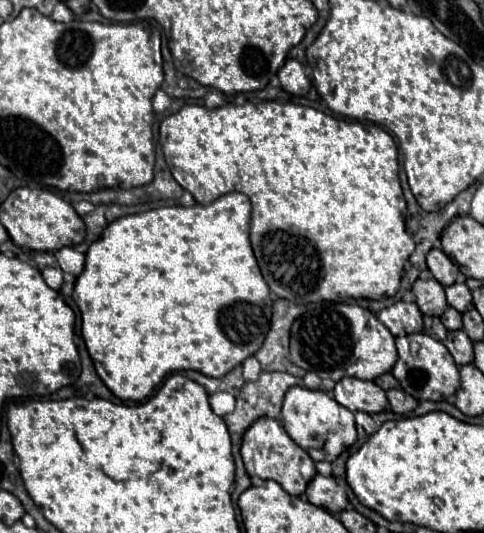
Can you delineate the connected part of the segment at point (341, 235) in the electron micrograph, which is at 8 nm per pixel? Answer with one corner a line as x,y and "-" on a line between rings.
277,100
261,101
259,105
245,103
245,105
223,105
217,109
207,109
203,105
185,105
181,111
169,115
163,119
159,129
159,143
163,147
163,154
171,175
175,181
189,191
197,203
207,205
215,201
219,195
225,195
229,191
239,191
249,197
252,211
250,221
250,242
255,259
259,263
261,275
265,277
265,283
269,289
281,297
289,299
291,303
305,305
305,303
319,303
319,301
345,301
345,299
383,299
393,297
399,289
403,265
409,259
409,255
415,251
415,241
405,231
405,199
399,185
399,155
397,145
393,137
381,129
379,125
366,128
359,121
335,119
331,115
325,115
317,109
293,105
293,103
279,103

